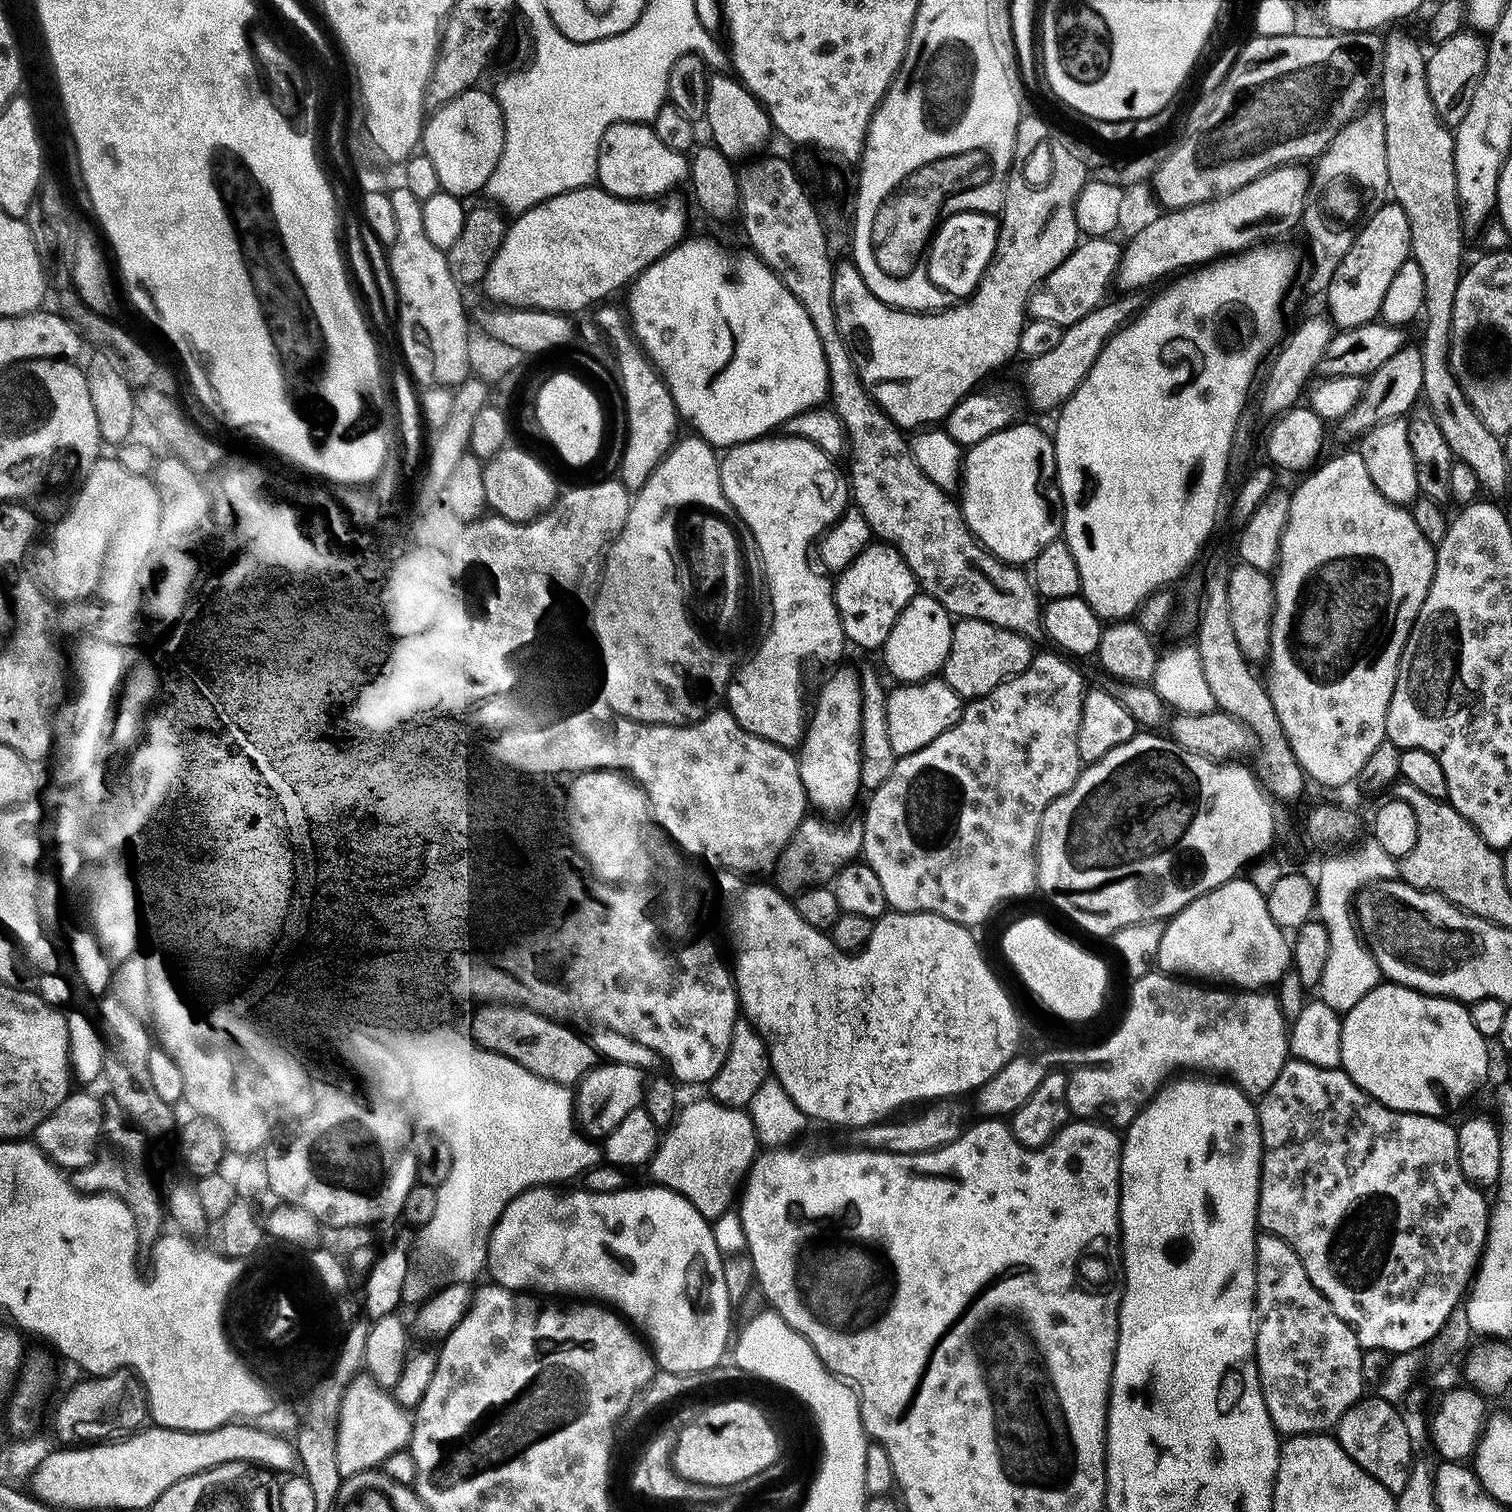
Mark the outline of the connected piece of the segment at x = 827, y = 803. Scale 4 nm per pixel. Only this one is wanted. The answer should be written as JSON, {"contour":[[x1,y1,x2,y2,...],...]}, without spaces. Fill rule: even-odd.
{"contour":[[840,668,820,688,816,705,811,705,806,720,804,739,798,745,796,765,809,805,817,813,844,812,862,792,862,710,864,691,860,685,861,673,852,668]]}

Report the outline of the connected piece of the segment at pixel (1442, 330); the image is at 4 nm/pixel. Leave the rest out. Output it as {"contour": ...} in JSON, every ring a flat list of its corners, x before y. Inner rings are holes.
{"contour":[[1392,36,1383,41,1382,63,1378,68,1378,107,1384,119,1388,187,1391,199,1406,210,1406,218,1410,222,1410,259,1418,262,1418,270,1422,270,1424,337,1418,340,1422,354,1422,396,1425,401,1428,399,1427,411,1438,422,1438,430,1442,430,1442,438,1446,438,1453,457,1474,470,1481,493,1489,492,1492,495,1489,497,1500,498,1496,496,1504,496,1508,492,1505,441,1495,436,1474,414,1448,361,1454,294,1458,294,1460,274,1466,267,1466,229,1460,219,1454,170,1454,132,1434,110,1426,82,1427,69,1425,53,1420,53,1419,46,1406,37]]}

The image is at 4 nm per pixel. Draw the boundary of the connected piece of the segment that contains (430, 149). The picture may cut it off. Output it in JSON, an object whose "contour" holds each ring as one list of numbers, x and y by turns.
{"contour":[[470,87,439,105,427,117,422,133,422,151,434,162,441,189,461,198,483,193,502,158,504,115,495,95,481,88]]}

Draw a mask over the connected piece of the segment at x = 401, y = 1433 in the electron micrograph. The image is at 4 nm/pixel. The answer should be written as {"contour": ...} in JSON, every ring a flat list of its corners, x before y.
{"contour":[[358,1374,344,1389,343,1400,340,1403,340,1441,336,1450,340,1453,340,1471,344,1474,376,1470,396,1452,403,1452,409,1447,412,1439,412,1420,409,1413,396,1405,396,1401,385,1389,372,1383,371,1376]]}

